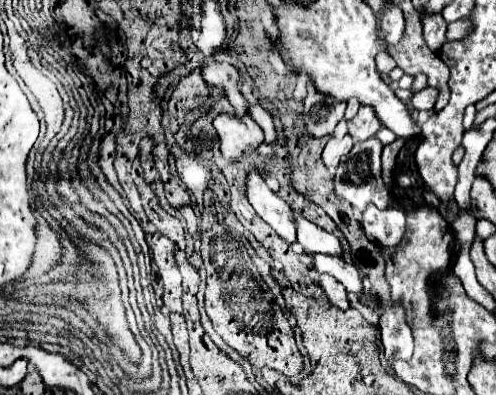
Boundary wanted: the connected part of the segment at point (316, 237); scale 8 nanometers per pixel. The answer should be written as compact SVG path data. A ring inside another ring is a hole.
M296 215L294 221L296 221L296 231L298 231L298 243L302 245L306 255L324 253L324 255L332 255L332 257L342 257L344 247L336 235L310 223L302 215Z

